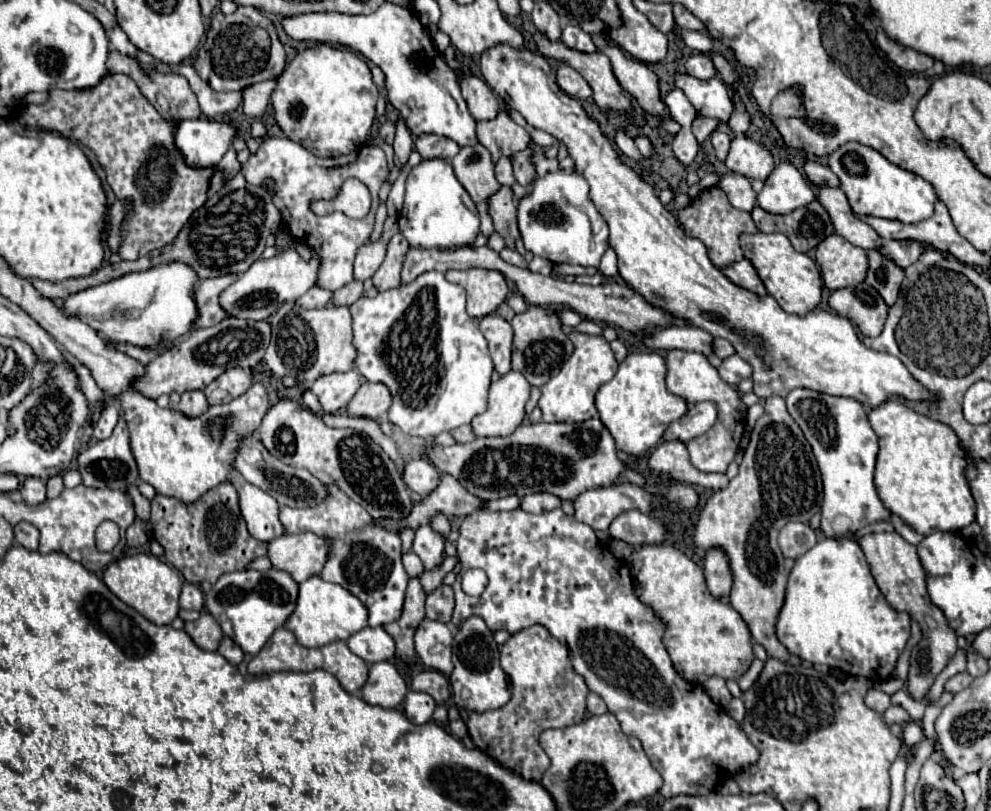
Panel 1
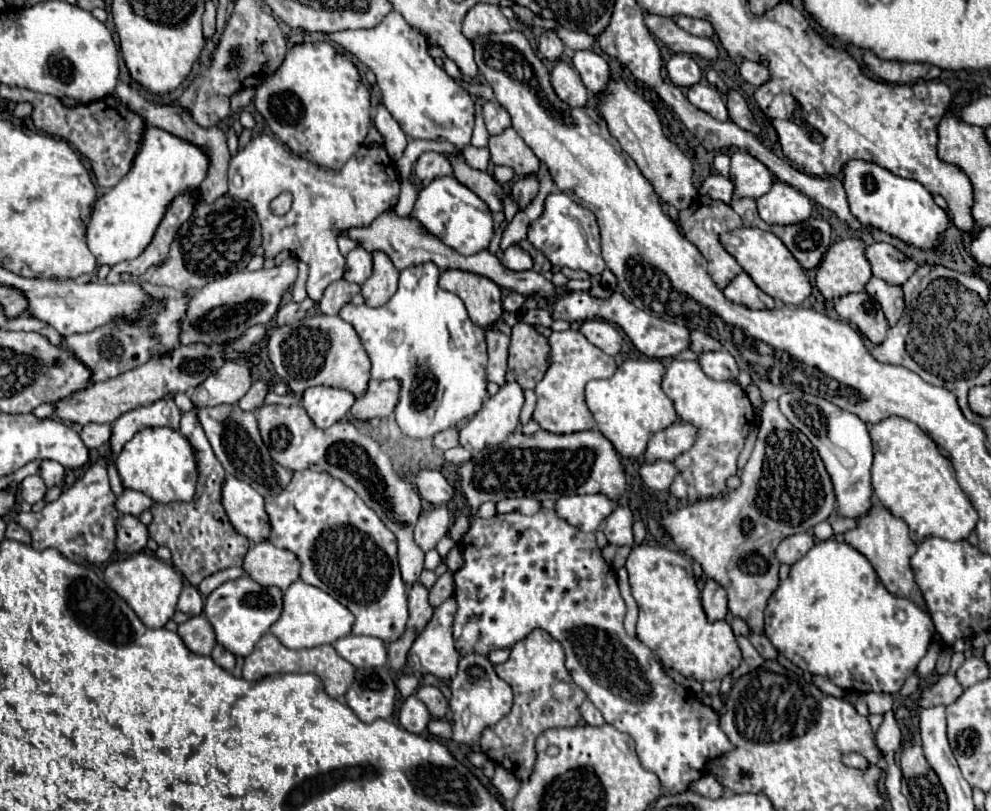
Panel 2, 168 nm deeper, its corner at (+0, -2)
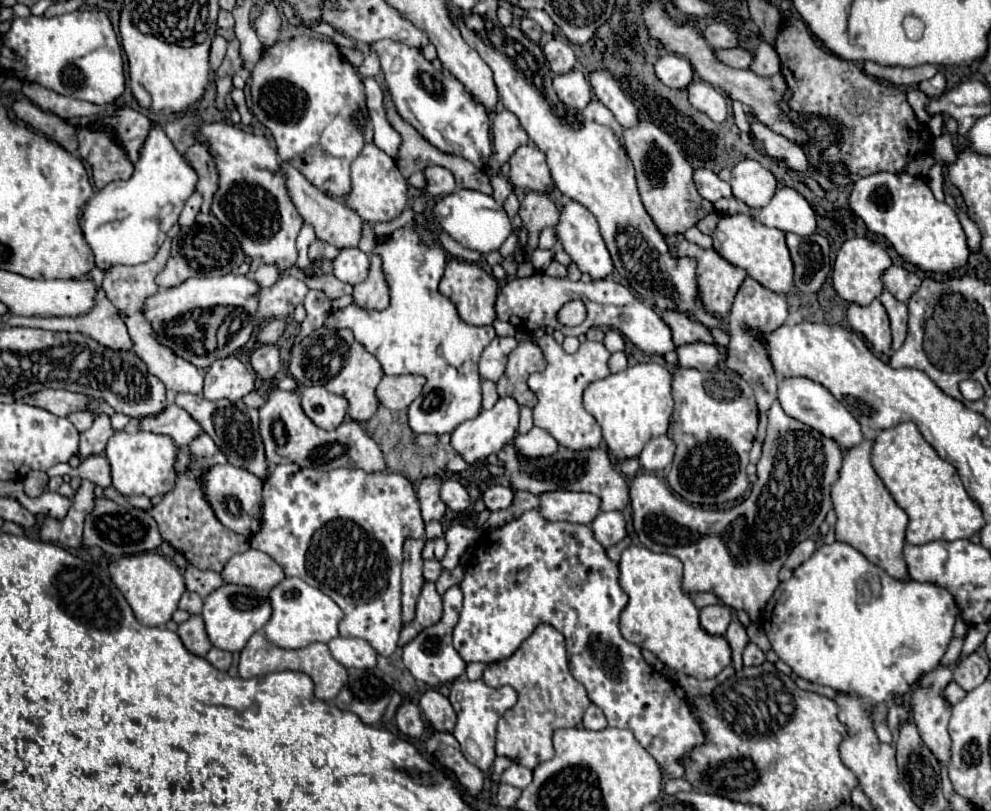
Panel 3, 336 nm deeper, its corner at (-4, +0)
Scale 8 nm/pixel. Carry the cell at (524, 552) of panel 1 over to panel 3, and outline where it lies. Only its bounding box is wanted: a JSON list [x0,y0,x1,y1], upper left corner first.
[454,510,706,778]

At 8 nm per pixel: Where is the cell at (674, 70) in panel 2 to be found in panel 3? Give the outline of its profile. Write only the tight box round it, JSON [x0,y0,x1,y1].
[656,54,694,88]

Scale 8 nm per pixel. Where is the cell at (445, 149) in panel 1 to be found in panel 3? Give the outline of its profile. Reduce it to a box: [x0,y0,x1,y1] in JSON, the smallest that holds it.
[424,166,456,198]

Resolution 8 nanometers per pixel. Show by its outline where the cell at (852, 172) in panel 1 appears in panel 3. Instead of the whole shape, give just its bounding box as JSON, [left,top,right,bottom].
[848,172,970,272]

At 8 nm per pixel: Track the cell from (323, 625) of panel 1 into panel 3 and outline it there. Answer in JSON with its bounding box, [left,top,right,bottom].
[264,578,344,648]

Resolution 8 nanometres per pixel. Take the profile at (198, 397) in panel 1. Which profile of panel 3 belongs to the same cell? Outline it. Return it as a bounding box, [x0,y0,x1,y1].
[146,432,250,572]

